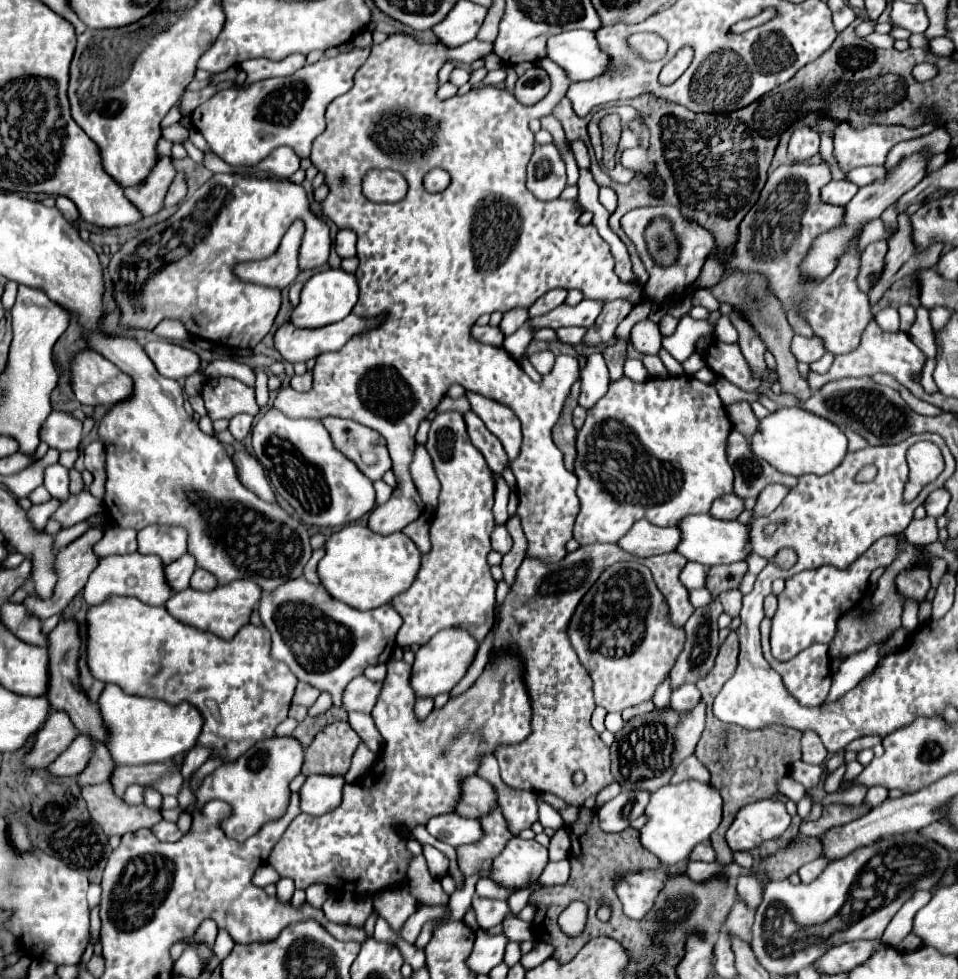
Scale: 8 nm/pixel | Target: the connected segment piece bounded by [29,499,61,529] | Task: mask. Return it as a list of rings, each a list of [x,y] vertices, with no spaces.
[[[51,499],[49,503],[43,503],[43,505],[33,505],[29,509],[29,519],[35,523],[35,527],[43,529],[47,525],[47,519],[57,511],[59,505],[61,505],[61,501],[57,501],[57,499]]]

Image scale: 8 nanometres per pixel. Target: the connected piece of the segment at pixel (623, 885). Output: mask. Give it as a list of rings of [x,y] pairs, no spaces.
[[[689,859],[677,865],[661,863],[659,869],[645,871],[629,871],[615,881],[617,897],[621,899],[625,915],[633,920],[645,919],[649,909],[653,909],[653,901],[657,893],[661,893],[665,881],[669,877],[685,875]]]

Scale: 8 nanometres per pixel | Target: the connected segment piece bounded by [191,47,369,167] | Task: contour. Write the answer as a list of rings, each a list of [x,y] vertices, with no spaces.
[[[353,47],[333,59],[305,65],[289,77],[271,77],[245,87],[223,89],[191,113],[193,127],[229,165],[255,167],[281,145],[291,147],[299,159],[305,159],[315,137],[325,131],[327,105],[353,87],[353,77],[367,57],[369,47]]]

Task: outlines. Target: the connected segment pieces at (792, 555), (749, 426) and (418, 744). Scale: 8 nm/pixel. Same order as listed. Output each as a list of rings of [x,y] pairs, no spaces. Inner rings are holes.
[[[785,548],[781,549],[771,561],[781,569],[789,569],[796,563],[797,555],[793,549]]]
[[[737,401],[737,403],[729,405],[727,413],[729,413],[729,419],[733,421],[733,427],[739,433],[743,433],[745,437],[751,437],[757,431],[759,419],[753,415],[751,405],[747,401]]]
[[[517,645],[501,647],[481,677],[465,693],[451,697],[441,709],[433,709],[425,719],[417,719],[415,715],[415,693],[409,685],[409,677],[411,665],[405,661],[389,661],[381,695],[371,713],[385,741],[381,751],[381,777],[373,781],[373,785],[367,785],[365,781],[345,785],[343,803],[323,817],[301,813],[291,821],[283,837],[273,847],[267,863],[281,877],[293,879],[295,889],[307,889],[309,885],[323,883],[335,893],[349,891],[357,895],[373,895],[389,887],[399,887],[405,881],[409,863],[413,859],[411,851],[407,849],[413,829],[417,825],[427,825],[427,821],[435,815],[455,811],[457,801],[461,799],[461,783],[465,777],[477,775],[479,759],[483,755],[495,753],[499,745],[517,745],[529,737],[531,701],[525,689],[525,659],[521,657]]]

